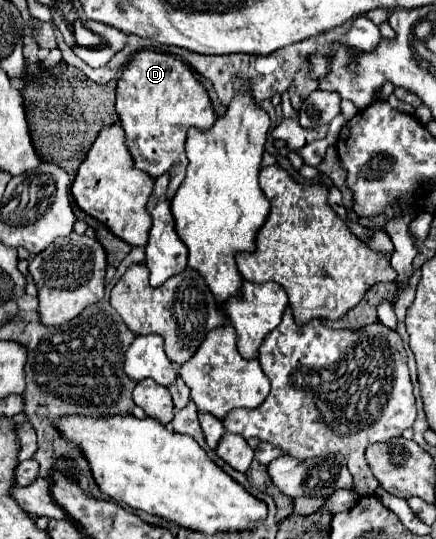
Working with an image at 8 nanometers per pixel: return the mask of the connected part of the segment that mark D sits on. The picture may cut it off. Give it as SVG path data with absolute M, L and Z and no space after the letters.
M142 50L132 56L132 62L124 68L116 90L116 114L126 134L128 152L134 158L134 166L152 178L162 174L170 176L168 198L172 198L186 174L186 132L196 126L208 130L216 122L208 92L194 78L194 72L184 66L172 54L160 54Z

